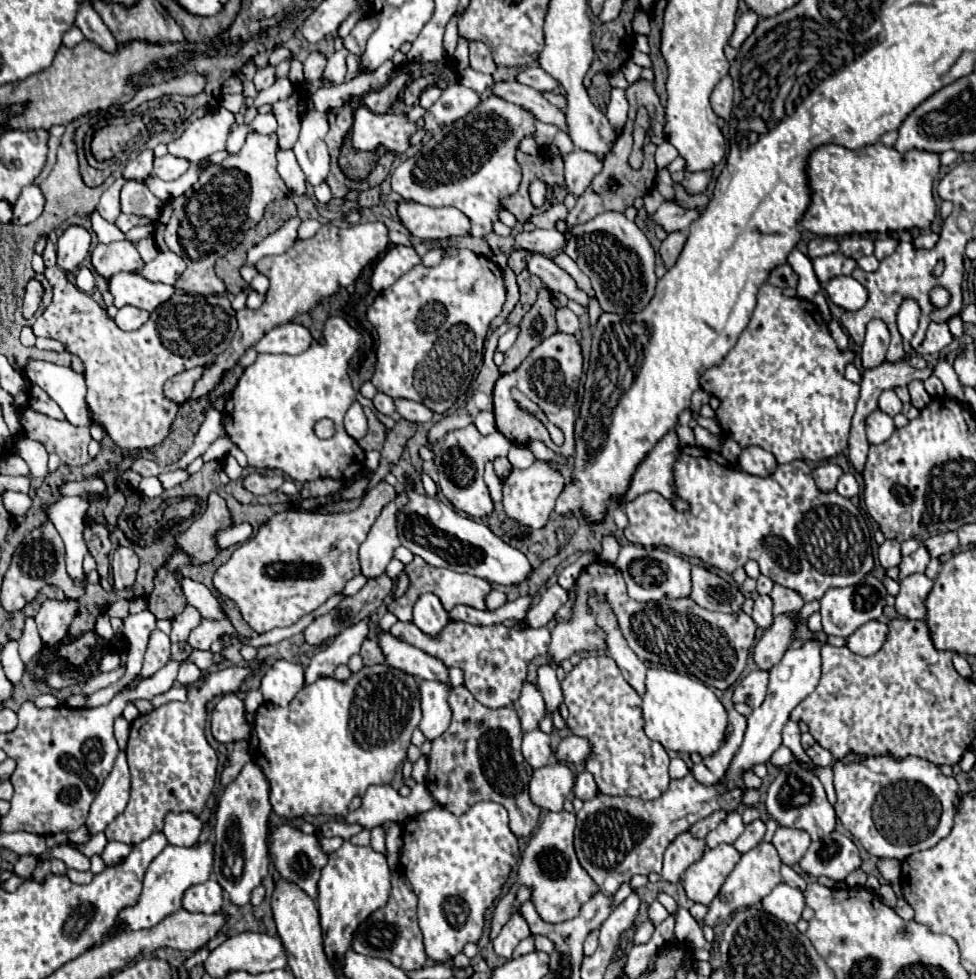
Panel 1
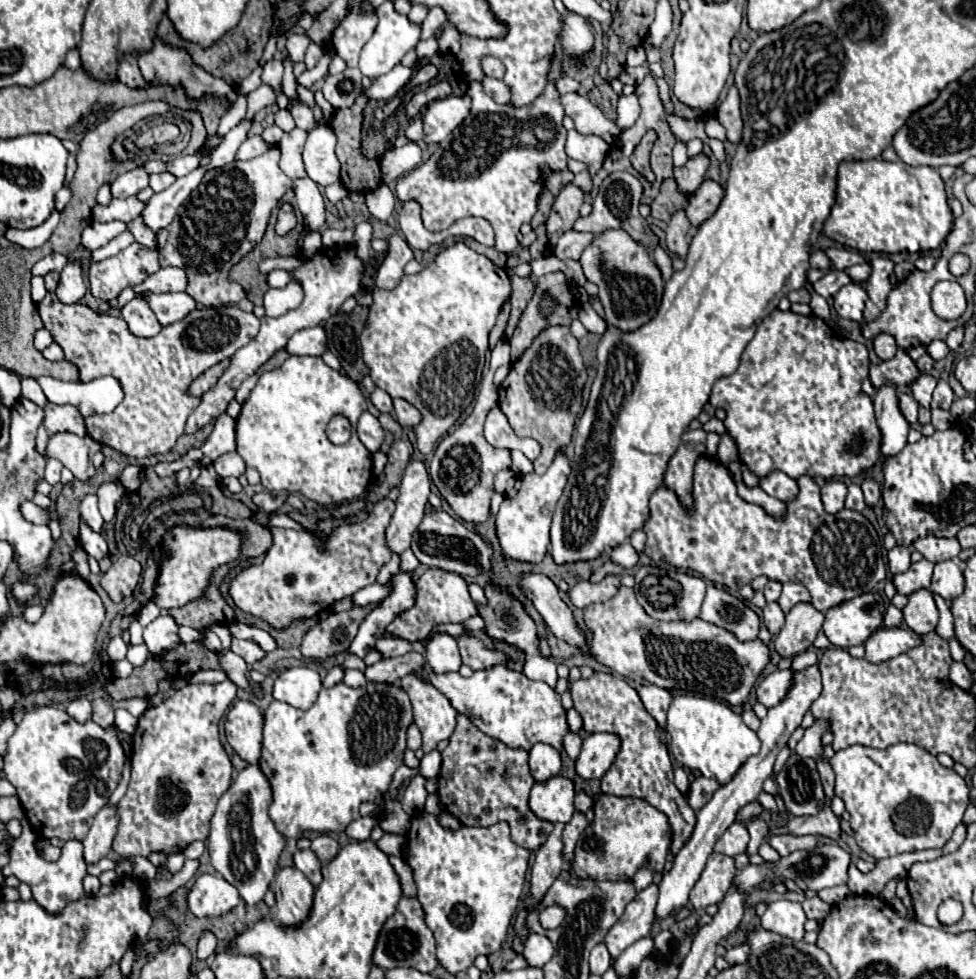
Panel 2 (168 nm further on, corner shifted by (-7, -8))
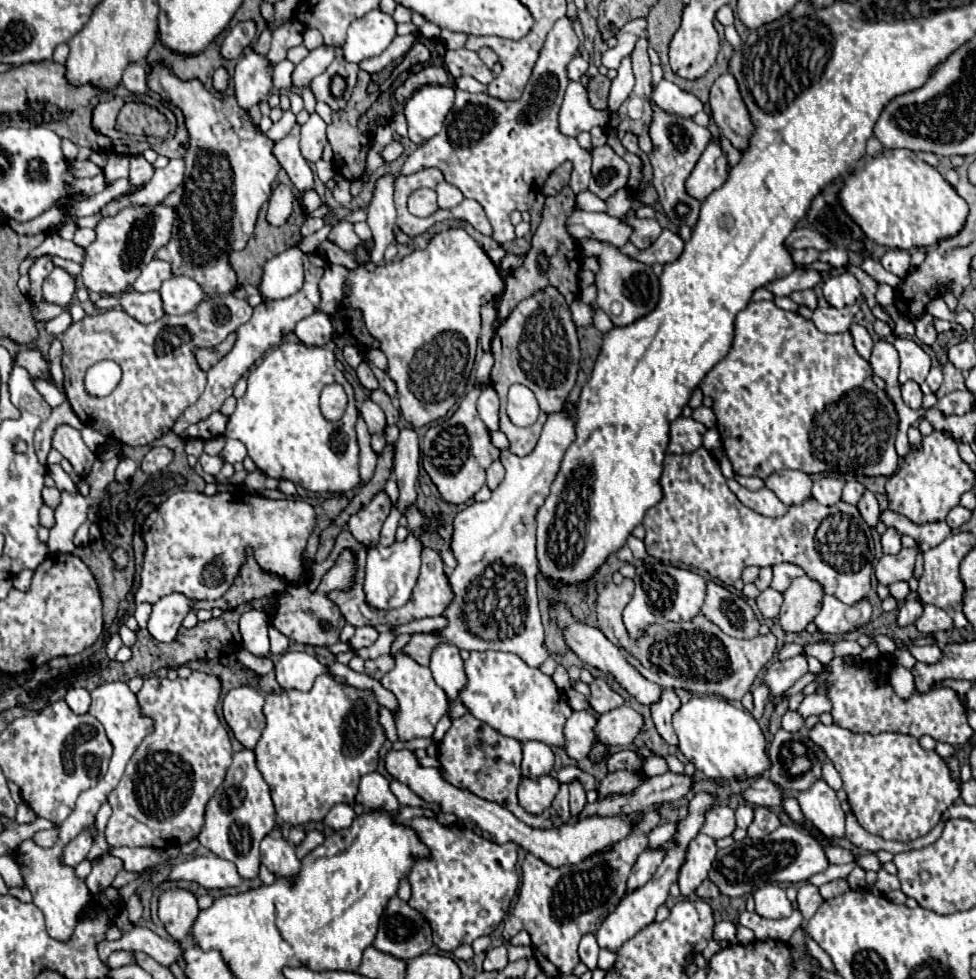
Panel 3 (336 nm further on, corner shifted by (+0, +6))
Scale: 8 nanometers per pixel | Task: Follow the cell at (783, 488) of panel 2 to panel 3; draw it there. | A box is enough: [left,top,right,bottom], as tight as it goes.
[765,471,811,505]

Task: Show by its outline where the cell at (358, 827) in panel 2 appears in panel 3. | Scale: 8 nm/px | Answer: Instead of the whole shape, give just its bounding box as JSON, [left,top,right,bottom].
[323,805,355,829]

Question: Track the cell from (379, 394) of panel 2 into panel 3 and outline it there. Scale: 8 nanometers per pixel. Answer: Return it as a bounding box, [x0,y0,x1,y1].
[357,363,379,391]

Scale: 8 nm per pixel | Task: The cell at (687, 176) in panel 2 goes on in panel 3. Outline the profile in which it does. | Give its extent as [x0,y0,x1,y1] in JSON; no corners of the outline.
[649,101,711,227]

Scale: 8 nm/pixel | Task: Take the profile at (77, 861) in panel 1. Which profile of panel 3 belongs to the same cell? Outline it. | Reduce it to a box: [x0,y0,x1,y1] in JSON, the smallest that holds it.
[33,825,59,847]

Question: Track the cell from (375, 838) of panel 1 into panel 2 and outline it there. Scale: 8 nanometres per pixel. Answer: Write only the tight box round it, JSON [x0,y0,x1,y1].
[390,857,416,895]

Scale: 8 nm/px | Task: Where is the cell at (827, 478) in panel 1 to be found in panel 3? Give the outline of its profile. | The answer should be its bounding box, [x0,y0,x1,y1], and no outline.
[813,477,845,505]

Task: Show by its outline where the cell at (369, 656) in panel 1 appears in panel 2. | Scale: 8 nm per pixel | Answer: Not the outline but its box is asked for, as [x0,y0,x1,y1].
[364,651,424,683]

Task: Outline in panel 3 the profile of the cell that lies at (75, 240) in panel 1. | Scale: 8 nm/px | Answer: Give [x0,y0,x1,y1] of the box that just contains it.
[43,267,75,307]

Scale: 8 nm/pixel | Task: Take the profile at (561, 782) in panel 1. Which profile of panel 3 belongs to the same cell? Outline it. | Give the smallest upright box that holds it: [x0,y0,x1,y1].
[519,775,559,815]

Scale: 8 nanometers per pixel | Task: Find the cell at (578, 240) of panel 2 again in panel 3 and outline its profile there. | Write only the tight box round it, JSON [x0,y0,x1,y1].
[567,209,633,247]

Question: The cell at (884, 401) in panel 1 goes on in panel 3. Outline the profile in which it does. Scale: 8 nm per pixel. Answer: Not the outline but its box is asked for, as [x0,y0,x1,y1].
[901,381,923,409]

